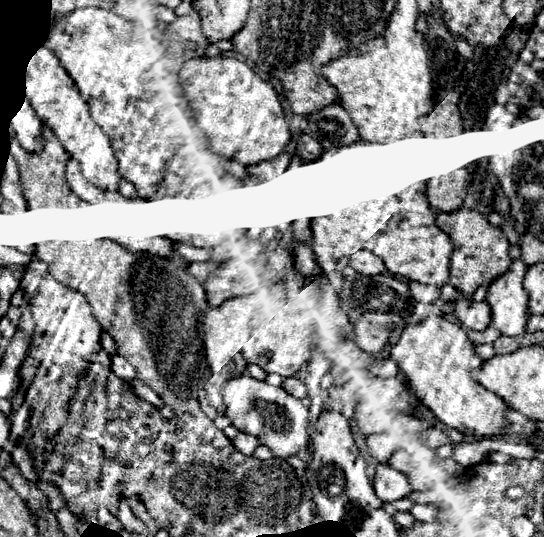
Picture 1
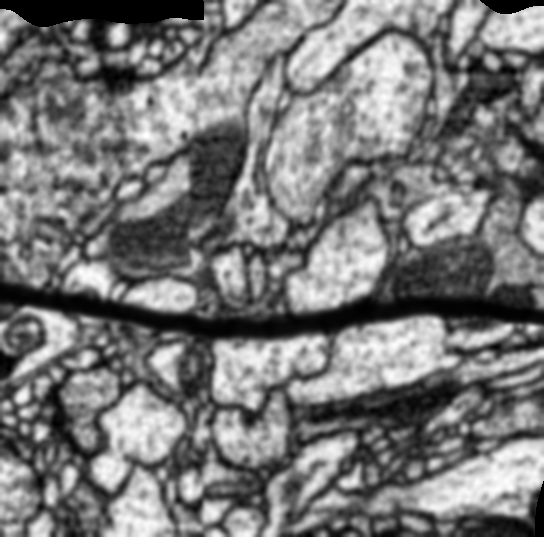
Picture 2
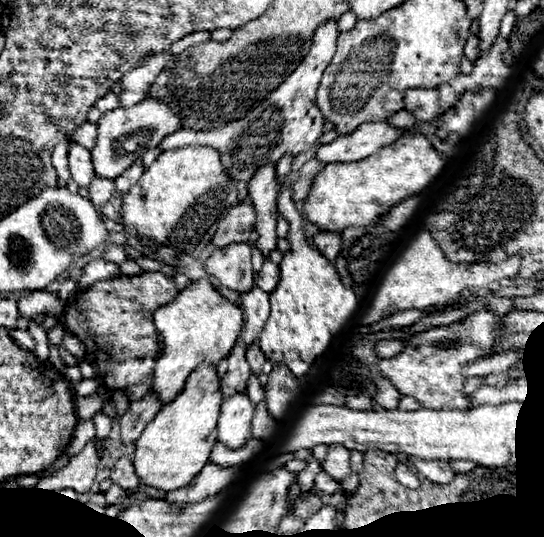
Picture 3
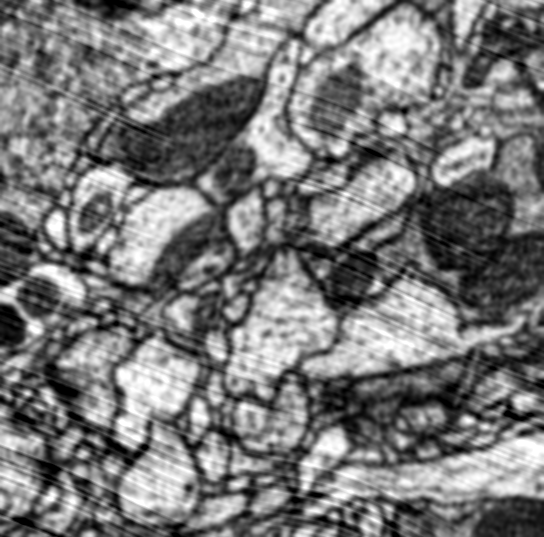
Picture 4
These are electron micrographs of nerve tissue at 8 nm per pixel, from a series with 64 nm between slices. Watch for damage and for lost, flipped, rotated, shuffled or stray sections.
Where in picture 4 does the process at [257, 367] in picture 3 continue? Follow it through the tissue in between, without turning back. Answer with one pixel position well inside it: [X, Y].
[215, 395]

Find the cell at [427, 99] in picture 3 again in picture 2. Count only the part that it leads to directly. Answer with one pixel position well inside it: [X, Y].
[347, 183]

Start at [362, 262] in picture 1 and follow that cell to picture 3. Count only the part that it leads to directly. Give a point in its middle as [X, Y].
[266, 282]

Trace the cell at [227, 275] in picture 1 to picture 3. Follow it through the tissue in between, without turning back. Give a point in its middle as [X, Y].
[263, 187]

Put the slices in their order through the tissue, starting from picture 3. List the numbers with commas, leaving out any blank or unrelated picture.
3, 4, 2, 1

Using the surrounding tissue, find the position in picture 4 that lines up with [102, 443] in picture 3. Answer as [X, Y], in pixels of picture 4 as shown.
[81, 485]

